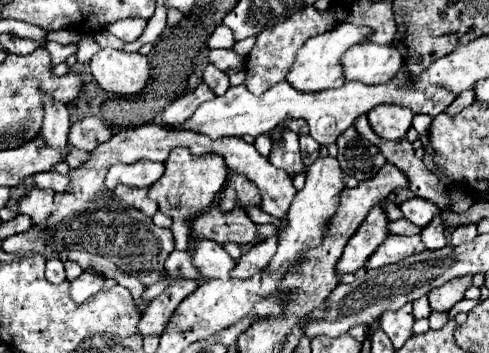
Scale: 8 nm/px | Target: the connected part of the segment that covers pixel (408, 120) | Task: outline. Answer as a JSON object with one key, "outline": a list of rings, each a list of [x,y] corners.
{"outline":[[[376,106],[372,112],[368,112],[368,120],[372,124],[372,130],[384,138],[384,140],[400,140],[406,136],[408,128],[412,126],[412,112],[408,108],[400,106]]]}

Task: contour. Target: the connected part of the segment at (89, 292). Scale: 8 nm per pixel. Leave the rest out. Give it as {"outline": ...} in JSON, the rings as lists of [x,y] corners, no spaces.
{"outline":[[[82,272],[76,280],[70,282],[70,298],[80,304],[84,300],[88,300],[90,296],[98,294],[102,288],[102,280],[96,280],[96,276],[88,276],[88,272]]]}

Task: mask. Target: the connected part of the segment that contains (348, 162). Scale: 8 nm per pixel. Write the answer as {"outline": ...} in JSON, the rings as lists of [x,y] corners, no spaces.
{"outline":[[[354,128],[338,136],[338,162],[346,176],[354,176],[358,182],[370,180],[386,164],[380,150],[368,144]]]}

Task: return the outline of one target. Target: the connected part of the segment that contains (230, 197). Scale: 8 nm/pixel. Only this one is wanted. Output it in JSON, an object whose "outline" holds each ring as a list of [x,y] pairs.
{"outline":[[[230,172],[226,190],[222,194],[220,212],[232,212],[236,208],[248,208],[248,206],[260,206],[260,192],[256,192],[256,186],[250,184],[246,176]]]}

